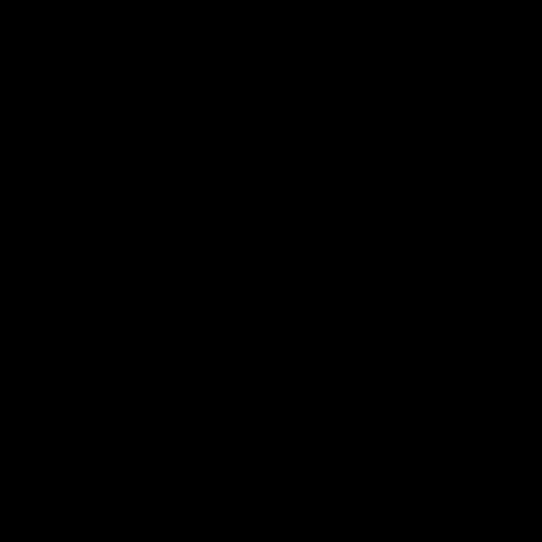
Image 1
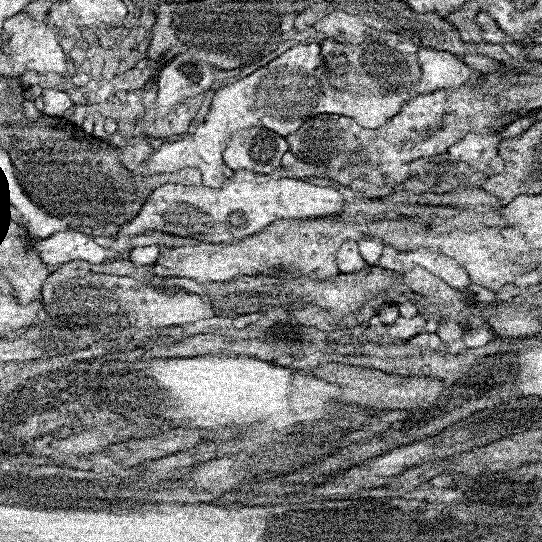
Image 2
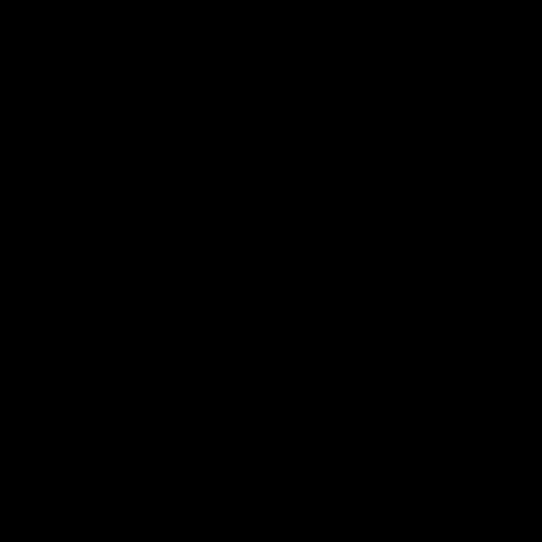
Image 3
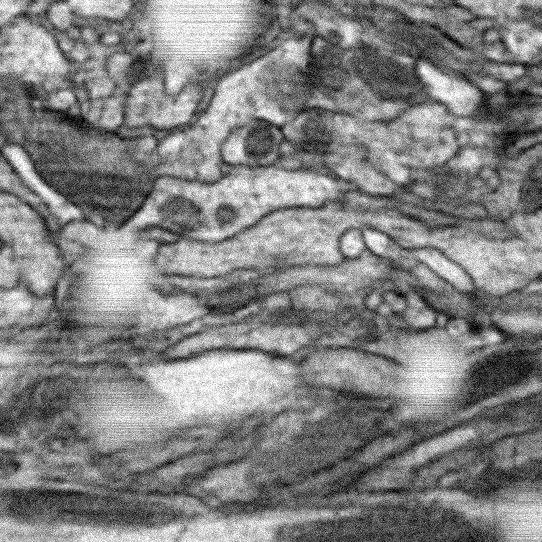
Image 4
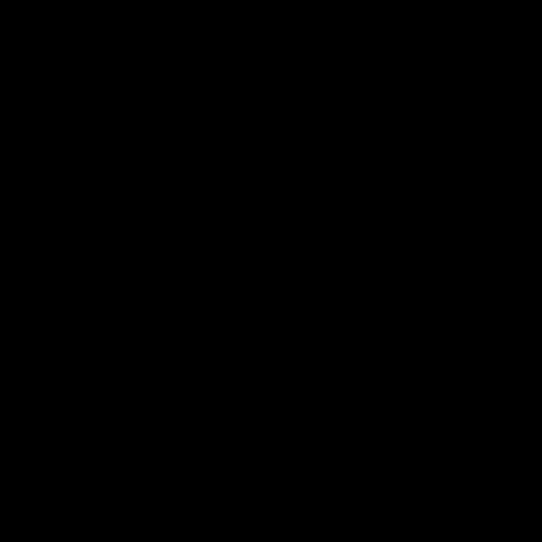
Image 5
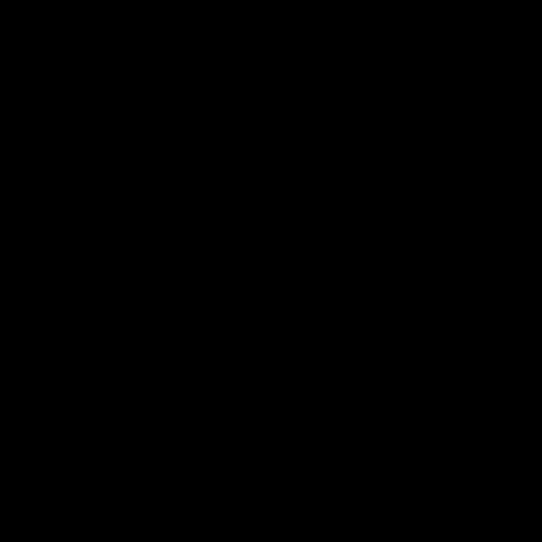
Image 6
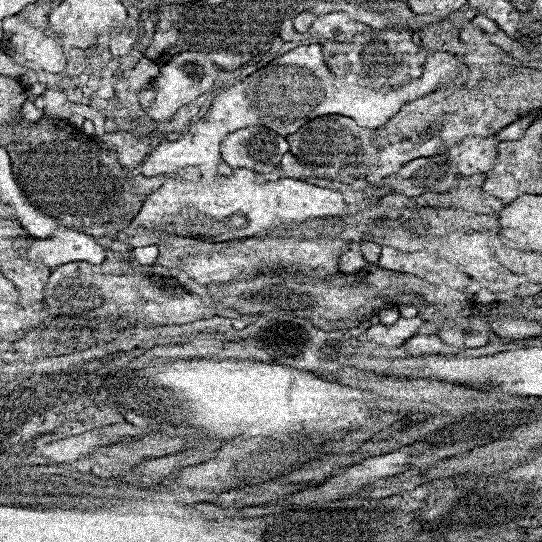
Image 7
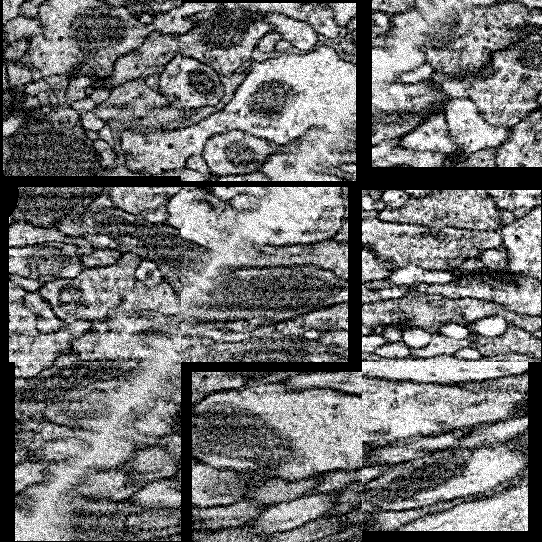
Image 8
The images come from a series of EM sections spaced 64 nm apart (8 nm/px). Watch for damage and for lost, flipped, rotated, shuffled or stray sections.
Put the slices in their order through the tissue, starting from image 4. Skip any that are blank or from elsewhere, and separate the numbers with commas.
4, 2, 7, 8

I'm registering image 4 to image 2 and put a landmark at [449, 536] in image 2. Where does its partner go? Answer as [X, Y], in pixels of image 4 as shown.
[455, 535]

